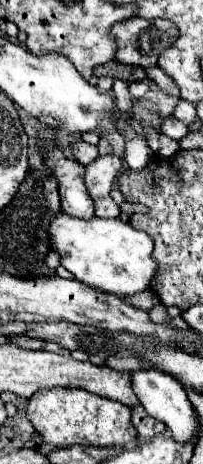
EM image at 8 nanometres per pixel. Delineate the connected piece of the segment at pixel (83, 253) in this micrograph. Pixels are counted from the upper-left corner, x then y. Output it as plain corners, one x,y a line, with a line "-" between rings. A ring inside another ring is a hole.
60,214
52,220
50,238
52,246
56,246
56,250
60,252
62,266
72,272
76,280
108,294
128,296
142,292
148,288
158,270
158,264
152,258
152,238
140,230
134,230
120,218
106,220
94,216
90,220
80,220
70,218
68,214

